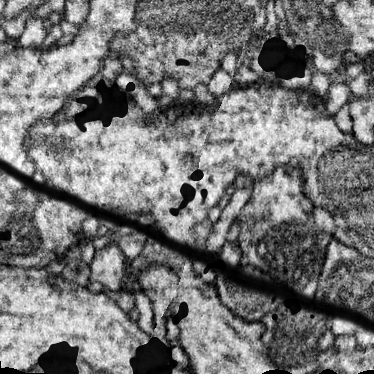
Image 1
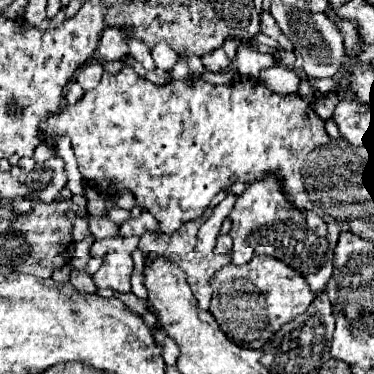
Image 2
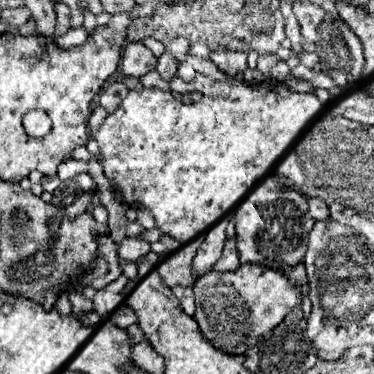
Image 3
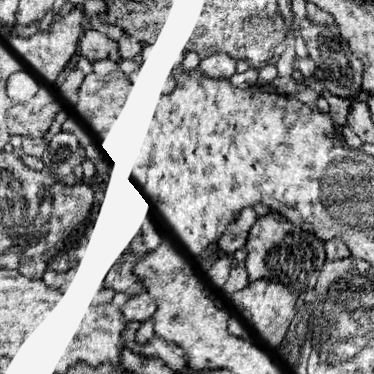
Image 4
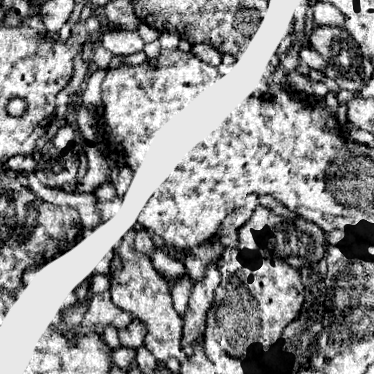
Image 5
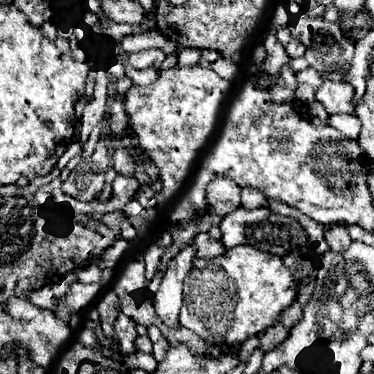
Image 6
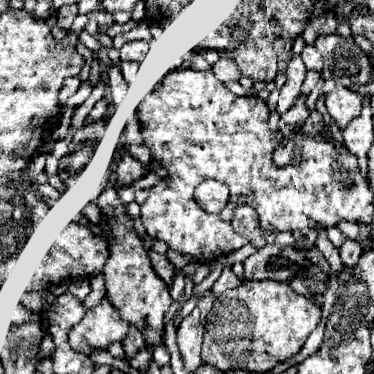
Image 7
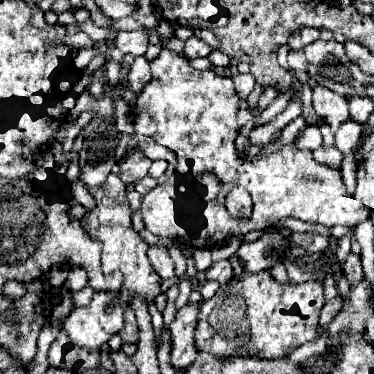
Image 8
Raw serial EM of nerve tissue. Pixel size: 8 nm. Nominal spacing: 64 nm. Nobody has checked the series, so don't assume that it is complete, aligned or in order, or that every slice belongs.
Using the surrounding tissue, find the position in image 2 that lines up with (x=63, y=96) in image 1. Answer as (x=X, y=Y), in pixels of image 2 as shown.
(x=62, y=73)

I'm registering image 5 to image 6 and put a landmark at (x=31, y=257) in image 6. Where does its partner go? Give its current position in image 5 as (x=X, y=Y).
(x=17, y=245)

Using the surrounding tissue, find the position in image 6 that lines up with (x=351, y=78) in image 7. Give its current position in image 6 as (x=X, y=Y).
(x=339, y=69)

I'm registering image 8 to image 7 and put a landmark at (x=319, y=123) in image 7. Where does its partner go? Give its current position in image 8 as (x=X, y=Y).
(x=304, y=124)

